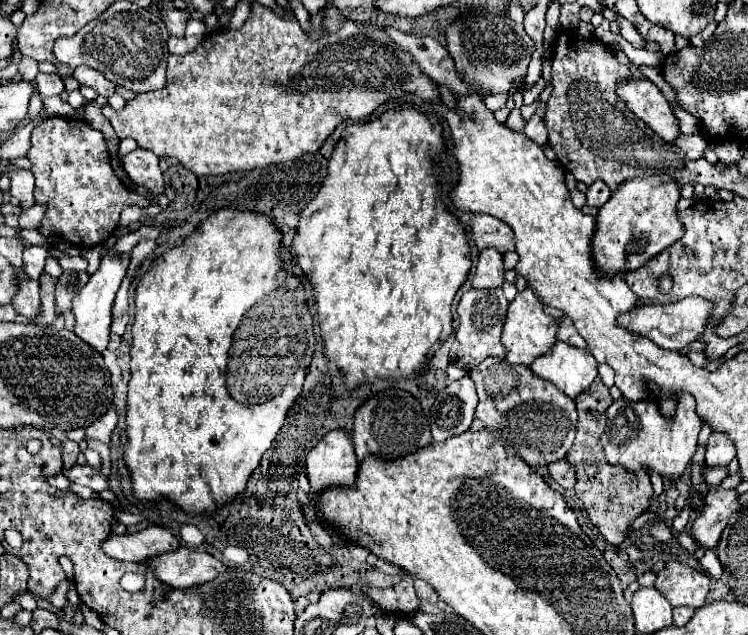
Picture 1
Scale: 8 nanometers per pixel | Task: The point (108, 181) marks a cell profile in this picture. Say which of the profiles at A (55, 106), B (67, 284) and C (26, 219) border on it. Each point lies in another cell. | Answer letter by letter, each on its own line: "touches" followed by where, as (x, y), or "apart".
A: touches (62, 116)
B: apart
C: touches (43, 214)

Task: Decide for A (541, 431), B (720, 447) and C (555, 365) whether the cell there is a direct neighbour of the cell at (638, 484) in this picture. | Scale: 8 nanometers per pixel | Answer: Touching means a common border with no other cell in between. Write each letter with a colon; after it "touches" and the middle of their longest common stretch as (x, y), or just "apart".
A: touches (575, 426)
B: apart
C: touches (586, 389)

